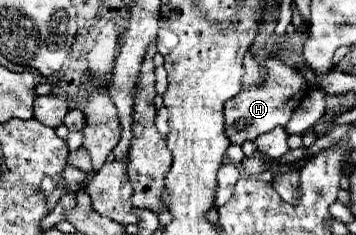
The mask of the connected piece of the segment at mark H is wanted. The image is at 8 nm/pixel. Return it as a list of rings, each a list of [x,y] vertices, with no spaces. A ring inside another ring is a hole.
[[[270,56],[266,62],[268,76],[264,80],[264,86],[250,86],[242,88],[238,96],[230,98],[224,104],[224,120],[226,120],[226,136],[230,144],[242,146],[246,140],[256,140],[260,134],[270,132],[276,126],[284,126],[292,112],[298,108],[302,98],[308,94],[308,86],[304,78],[290,66],[282,64],[280,58]]]

